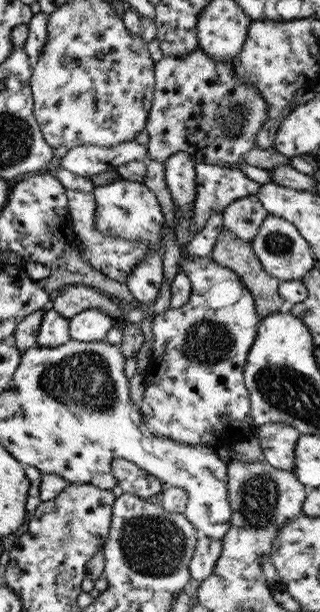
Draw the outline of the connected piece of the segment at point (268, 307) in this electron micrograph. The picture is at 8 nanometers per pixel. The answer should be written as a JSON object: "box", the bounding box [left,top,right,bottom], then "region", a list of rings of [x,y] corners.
{"box":[207,228,285,319],"region":[[[222,228],[221,234],[217,236],[216,242],[213,244],[211,253],[207,258],[211,258],[216,264],[224,268],[229,268],[237,274],[245,290],[249,291],[249,295],[253,299],[255,312],[260,319],[273,314],[273,312],[285,309],[285,302],[283,302],[283,299],[281,299],[278,293],[279,281],[262,270],[260,263],[252,252],[250,243],[238,240],[231,232]]]}

